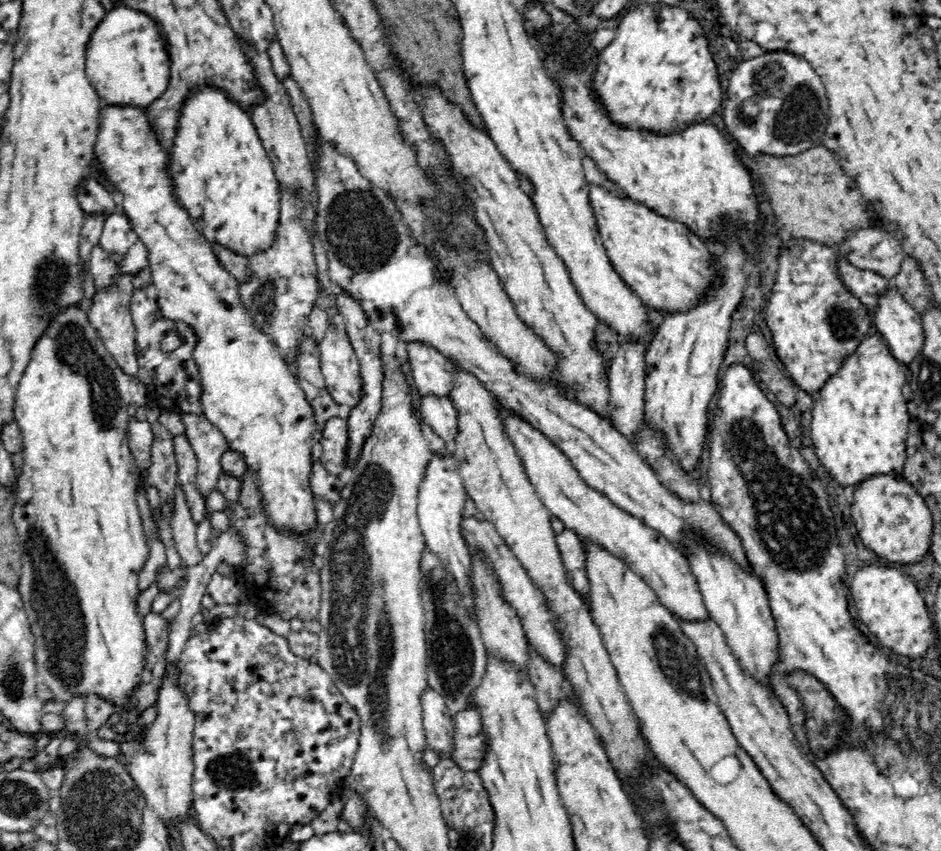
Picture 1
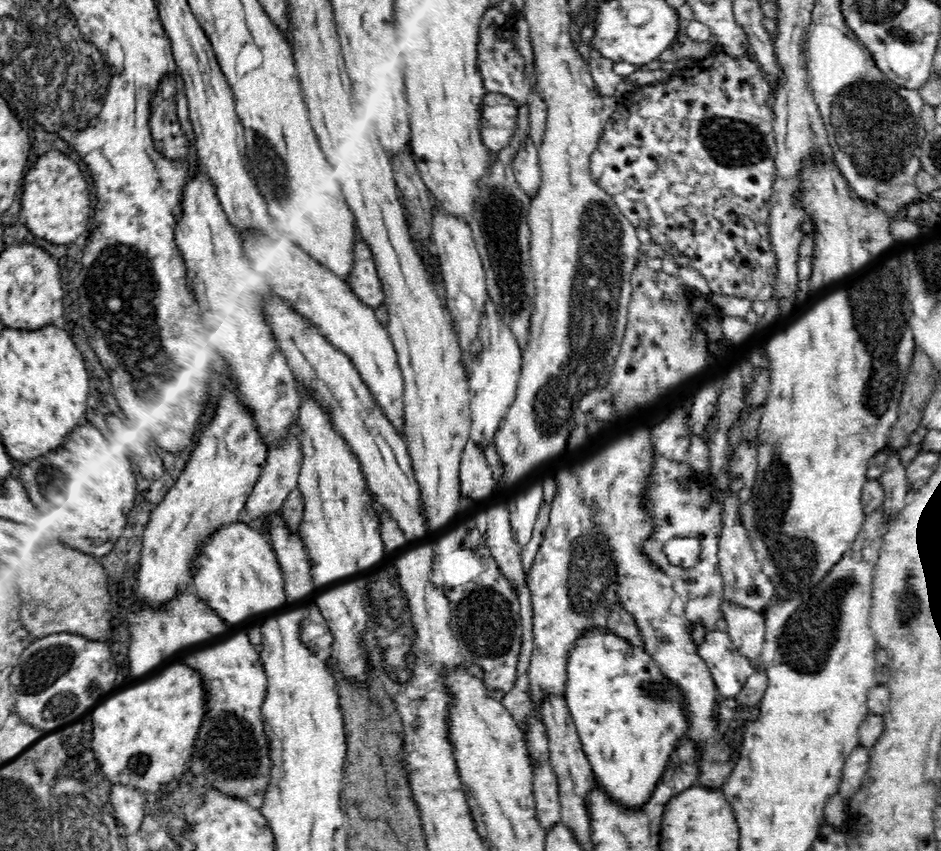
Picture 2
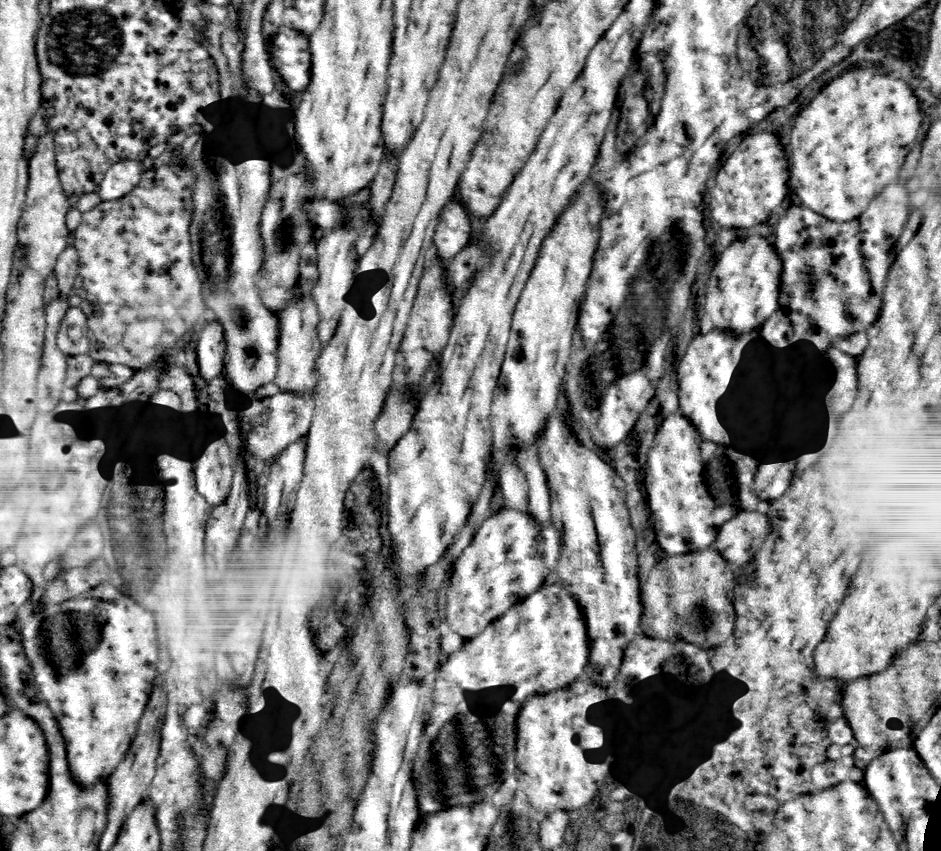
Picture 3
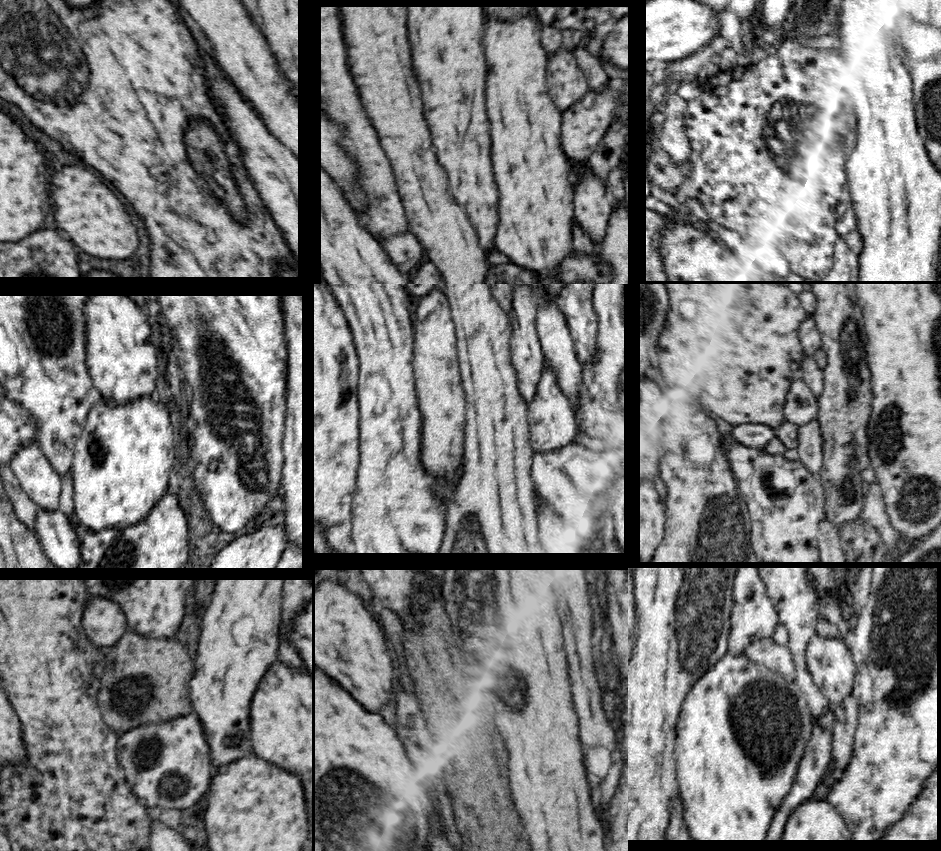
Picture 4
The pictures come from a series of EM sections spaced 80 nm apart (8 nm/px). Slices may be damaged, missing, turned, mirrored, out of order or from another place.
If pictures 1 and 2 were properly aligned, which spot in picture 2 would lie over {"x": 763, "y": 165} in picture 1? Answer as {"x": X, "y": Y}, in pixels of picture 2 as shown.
{"x": 99, "y": 627}

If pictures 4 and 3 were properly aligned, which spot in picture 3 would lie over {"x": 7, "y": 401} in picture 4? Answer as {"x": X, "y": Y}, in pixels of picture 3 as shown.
{"x": 849, "y": 353}

